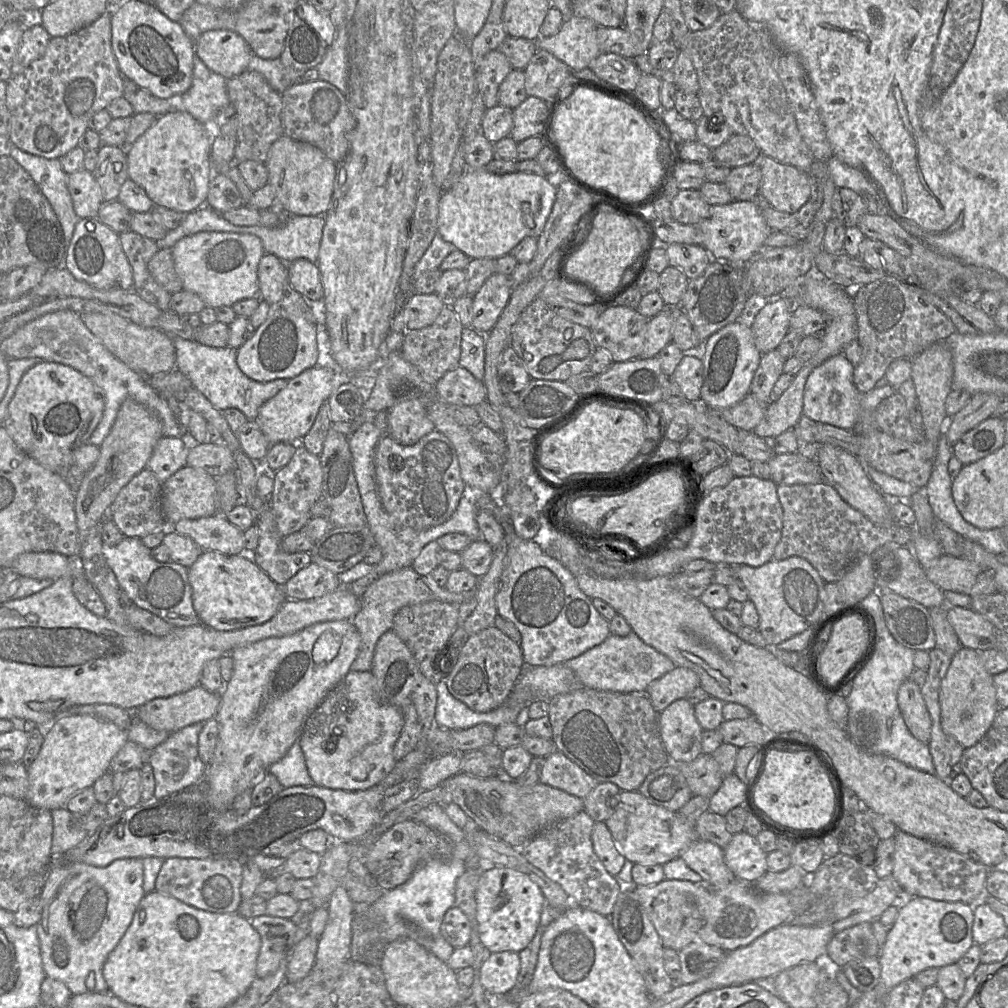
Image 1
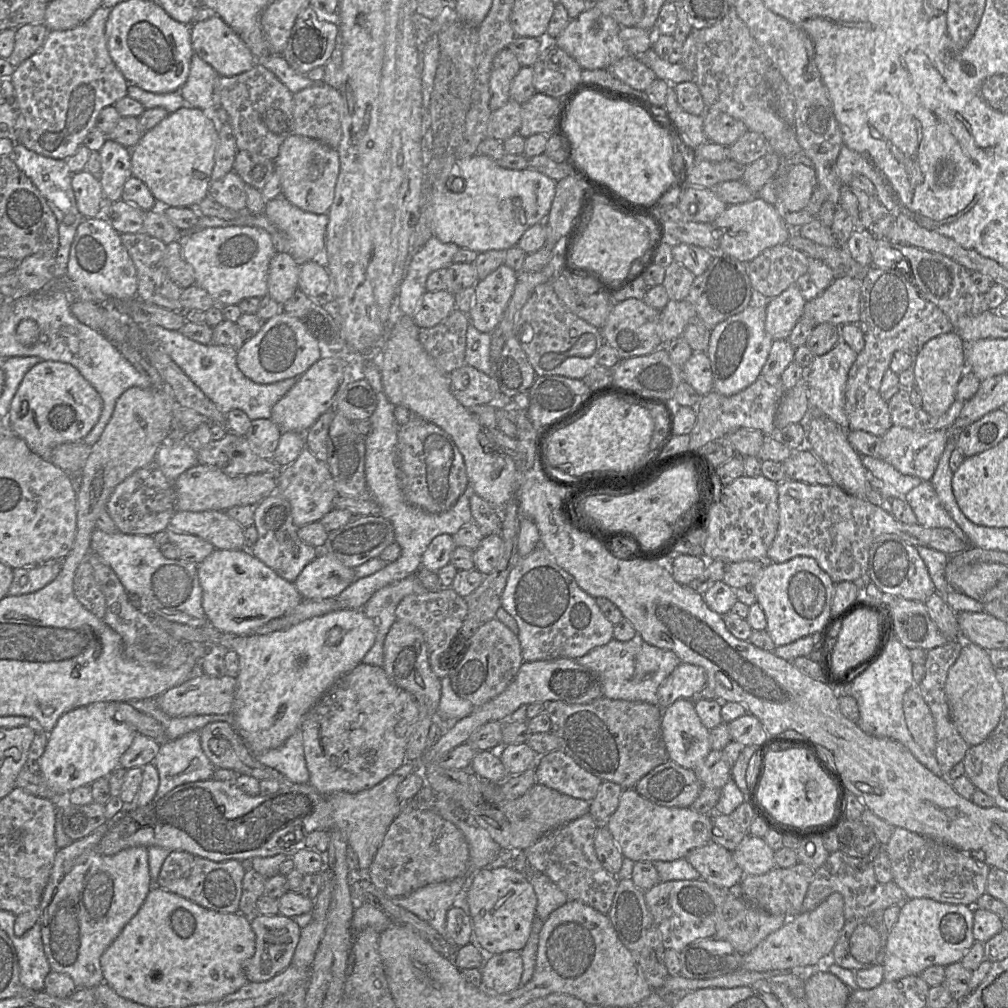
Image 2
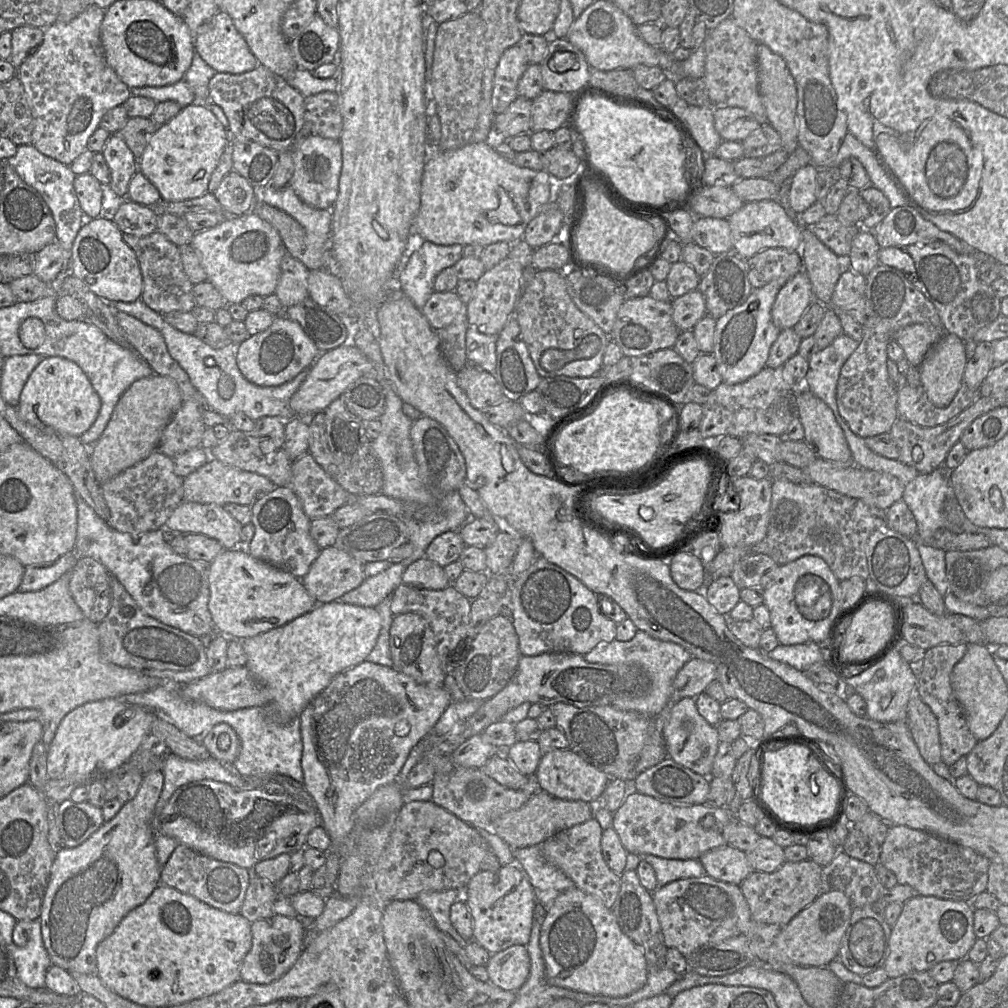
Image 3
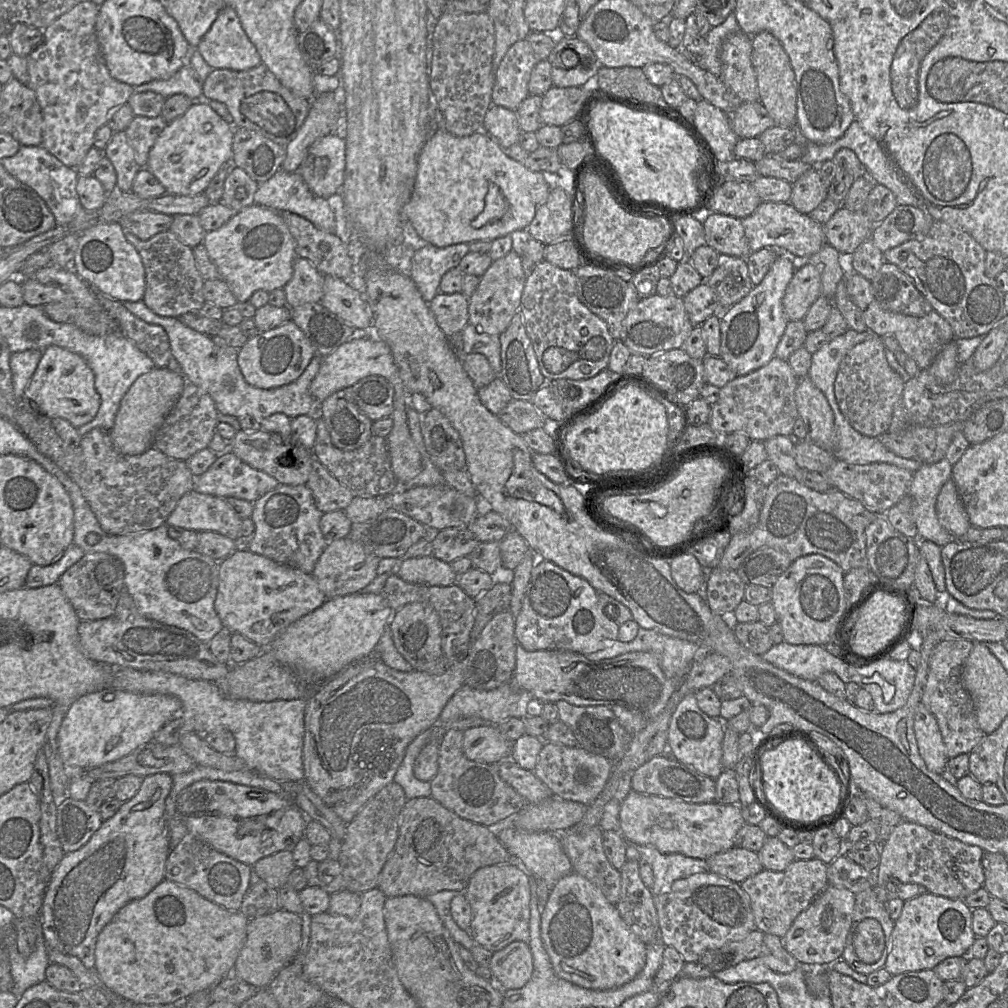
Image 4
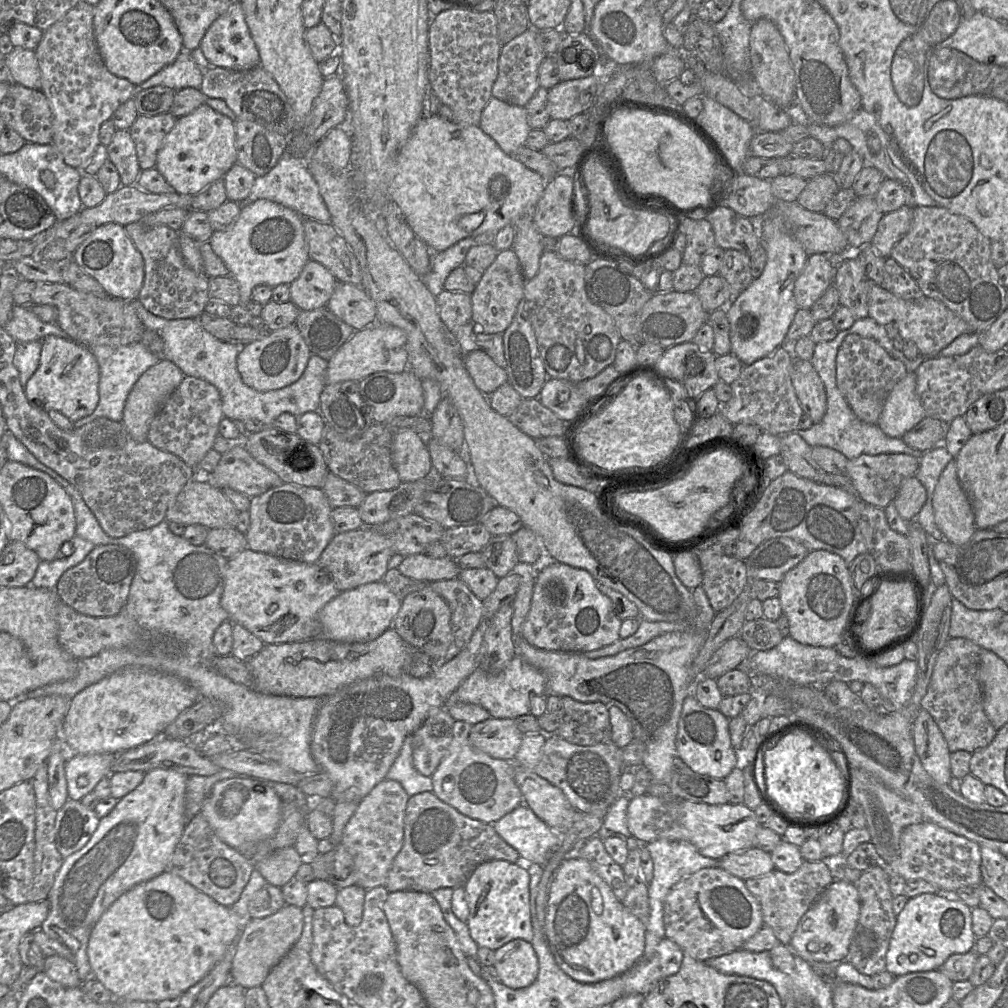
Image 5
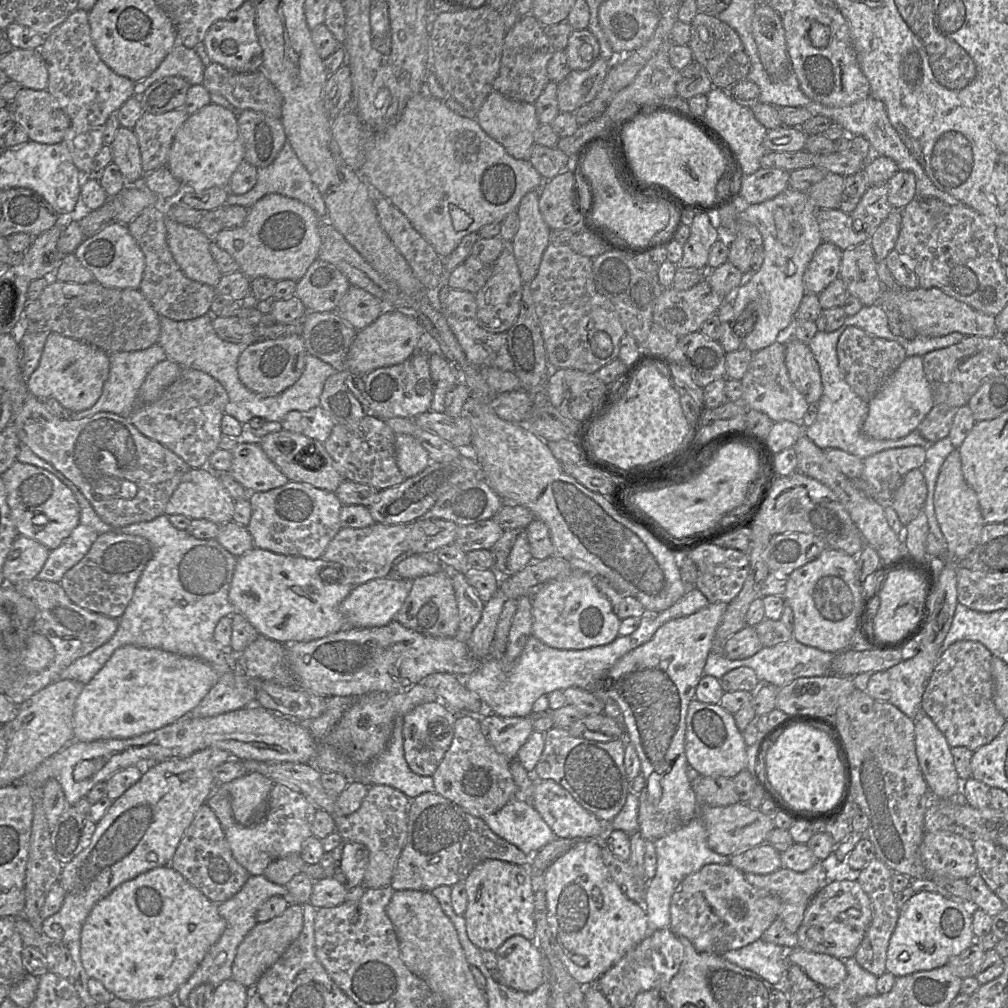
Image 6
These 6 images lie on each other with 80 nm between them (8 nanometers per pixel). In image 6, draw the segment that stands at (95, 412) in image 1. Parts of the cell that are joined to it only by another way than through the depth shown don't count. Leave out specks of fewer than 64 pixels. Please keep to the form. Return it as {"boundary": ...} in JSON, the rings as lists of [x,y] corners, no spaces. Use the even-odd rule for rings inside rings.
{"boundary":[[[51,332],[39,365],[27,380],[27,388],[38,399],[54,398],[66,409],[79,412],[97,402],[109,370],[109,353],[86,342]]]}

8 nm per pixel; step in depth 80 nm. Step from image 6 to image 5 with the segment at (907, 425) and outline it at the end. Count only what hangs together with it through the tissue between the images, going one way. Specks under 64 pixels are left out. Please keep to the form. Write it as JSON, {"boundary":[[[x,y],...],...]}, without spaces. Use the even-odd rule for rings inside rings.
{"boundary":[[[908,372],[888,395],[877,426],[888,437],[902,438],[923,418],[925,412],[916,393],[916,374]]]}

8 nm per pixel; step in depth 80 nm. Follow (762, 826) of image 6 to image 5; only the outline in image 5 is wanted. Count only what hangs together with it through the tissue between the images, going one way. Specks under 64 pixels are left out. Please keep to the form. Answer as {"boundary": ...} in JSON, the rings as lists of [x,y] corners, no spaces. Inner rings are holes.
{"boundary":[[[650,795],[631,796],[627,825],[632,838],[648,844],[656,840],[685,841],[709,858],[720,859],[733,852],[753,847],[760,826],[754,810],[744,804],[695,803],[682,799],[661,799]]]}

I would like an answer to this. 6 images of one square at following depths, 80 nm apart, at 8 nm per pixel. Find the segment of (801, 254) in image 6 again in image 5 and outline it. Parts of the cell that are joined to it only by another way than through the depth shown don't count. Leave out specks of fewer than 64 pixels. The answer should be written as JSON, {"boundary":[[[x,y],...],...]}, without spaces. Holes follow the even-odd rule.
{"boundary":[[[777,216],[750,220],[756,223],[760,245],[767,255],[766,264],[761,275],[734,296],[726,307],[731,353],[745,366],[771,355],[784,345],[787,331],[798,311],[793,295],[794,284],[809,257],[798,242],[786,232],[781,232],[781,219]]]}

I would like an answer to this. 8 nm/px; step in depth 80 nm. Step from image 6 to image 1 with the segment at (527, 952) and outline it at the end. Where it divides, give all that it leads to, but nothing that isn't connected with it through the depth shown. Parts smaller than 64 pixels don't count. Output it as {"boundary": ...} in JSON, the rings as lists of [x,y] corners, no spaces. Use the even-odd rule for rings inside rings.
{"boundary":[[[510,951],[491,953],[478,973],[482,987],[490,996],[508,995],[519,981],[519,953]]]}

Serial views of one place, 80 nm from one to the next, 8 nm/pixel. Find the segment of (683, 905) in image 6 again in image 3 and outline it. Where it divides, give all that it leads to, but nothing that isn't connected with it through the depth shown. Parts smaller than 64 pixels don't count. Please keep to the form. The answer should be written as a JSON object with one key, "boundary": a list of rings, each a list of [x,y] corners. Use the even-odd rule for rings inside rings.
{"boundary":[[[707,874],[697,878],[686,878],[658,886],[652,892],[656,913],[661,926],[664,944],[667,948],[676,948],[686,957],[697,947],[722,942],[725,939],[741,935],[753,919],[750,908],[739,885],[716,880]]]}

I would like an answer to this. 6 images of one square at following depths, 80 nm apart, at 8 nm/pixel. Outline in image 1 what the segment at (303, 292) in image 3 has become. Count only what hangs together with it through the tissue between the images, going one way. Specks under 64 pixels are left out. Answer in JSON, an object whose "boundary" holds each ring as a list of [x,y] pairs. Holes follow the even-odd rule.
{"boundary":[[[273,254],[262,256],[257,271],[260,300],[279,306],[283,287],[288,282],[287,264]]]}

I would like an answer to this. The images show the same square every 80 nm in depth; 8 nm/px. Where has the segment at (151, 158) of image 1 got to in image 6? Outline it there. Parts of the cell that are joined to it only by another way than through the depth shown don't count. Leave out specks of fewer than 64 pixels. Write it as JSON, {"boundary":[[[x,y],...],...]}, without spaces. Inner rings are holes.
{"boundary":[[[208,104],[190,114],[177,131],[166,167],[183,185],[196,192],[212,187],[227,188],[231,176],[244,160],[244,143],[238,115],[220,105]]]}

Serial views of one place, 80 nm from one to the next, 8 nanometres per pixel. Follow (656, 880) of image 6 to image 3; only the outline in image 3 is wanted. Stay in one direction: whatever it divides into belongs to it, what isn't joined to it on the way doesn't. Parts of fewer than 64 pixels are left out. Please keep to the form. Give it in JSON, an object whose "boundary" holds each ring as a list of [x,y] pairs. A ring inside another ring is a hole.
{"boundary":[[[642,855],[640,857],[653,867],[658,886],[664,886],[680,879],[697,878],[706,874],[699,859],[667,859],[654,855]]]}

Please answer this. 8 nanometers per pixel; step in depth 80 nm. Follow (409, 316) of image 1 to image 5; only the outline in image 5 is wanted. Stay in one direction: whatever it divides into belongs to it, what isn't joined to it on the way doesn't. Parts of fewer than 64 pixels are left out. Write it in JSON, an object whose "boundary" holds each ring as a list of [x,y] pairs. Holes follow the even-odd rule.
{"boundary":[[[443,290],[436,297],[438,313],[446,327],[454,333],[471,321],[471,295],[465,292]]]}

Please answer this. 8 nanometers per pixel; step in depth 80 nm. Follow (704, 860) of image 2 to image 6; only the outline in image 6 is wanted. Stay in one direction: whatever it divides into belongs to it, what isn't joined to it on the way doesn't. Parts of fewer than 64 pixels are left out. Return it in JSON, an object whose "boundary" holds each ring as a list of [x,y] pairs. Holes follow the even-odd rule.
{"boundary":[[[768,843],[732,855],[729,864],[744,874],[769,874],[782,867],[780,852]]]}

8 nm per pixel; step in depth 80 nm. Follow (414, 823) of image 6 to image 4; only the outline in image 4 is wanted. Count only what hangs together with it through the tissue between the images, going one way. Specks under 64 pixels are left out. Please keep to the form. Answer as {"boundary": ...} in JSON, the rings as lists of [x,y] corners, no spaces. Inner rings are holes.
{"boundary":[[[433,797],[408,799],[399,821],[398,837],[378,877],[378,888],[388,897],[415,895],[426,897],[443,890],[464,892],[470,877],[479,868],[509,863],[512,855],[486,826],[463,819]]]}

